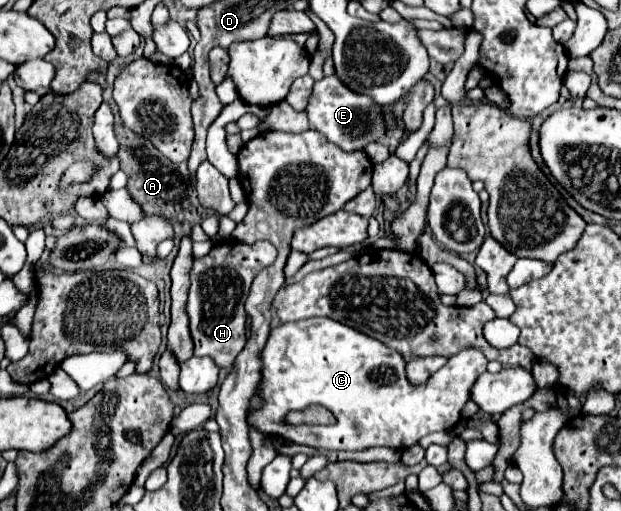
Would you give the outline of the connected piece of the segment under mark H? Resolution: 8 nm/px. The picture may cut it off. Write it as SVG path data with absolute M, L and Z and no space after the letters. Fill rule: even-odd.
M259 240L255 244L221 244L215 246L205 258L195 258L191 268L191 290L187 300L187 314L191 320L191 336L197 356L209 356L219 368L233 366L237 354L245 346L245 298L253 278L269 266L277 256L271 242Z

